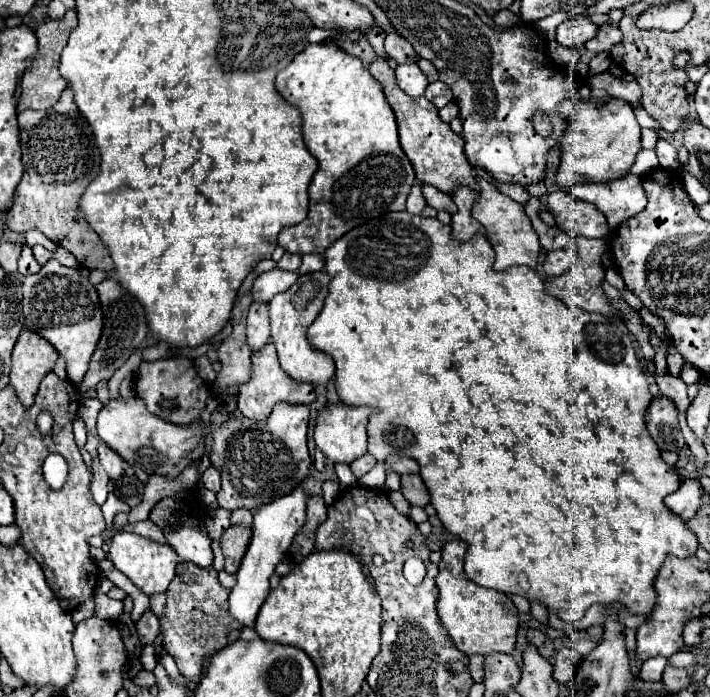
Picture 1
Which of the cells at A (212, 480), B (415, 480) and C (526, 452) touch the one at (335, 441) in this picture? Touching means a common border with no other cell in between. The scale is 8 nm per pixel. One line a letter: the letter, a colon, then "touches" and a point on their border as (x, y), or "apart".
A: apart
B: apart
C: touches (367, 419)

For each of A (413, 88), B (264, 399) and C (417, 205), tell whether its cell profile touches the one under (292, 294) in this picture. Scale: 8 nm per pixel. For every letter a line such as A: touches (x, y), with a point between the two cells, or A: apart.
A: apart
B: touches (283, 369)
C: apart

